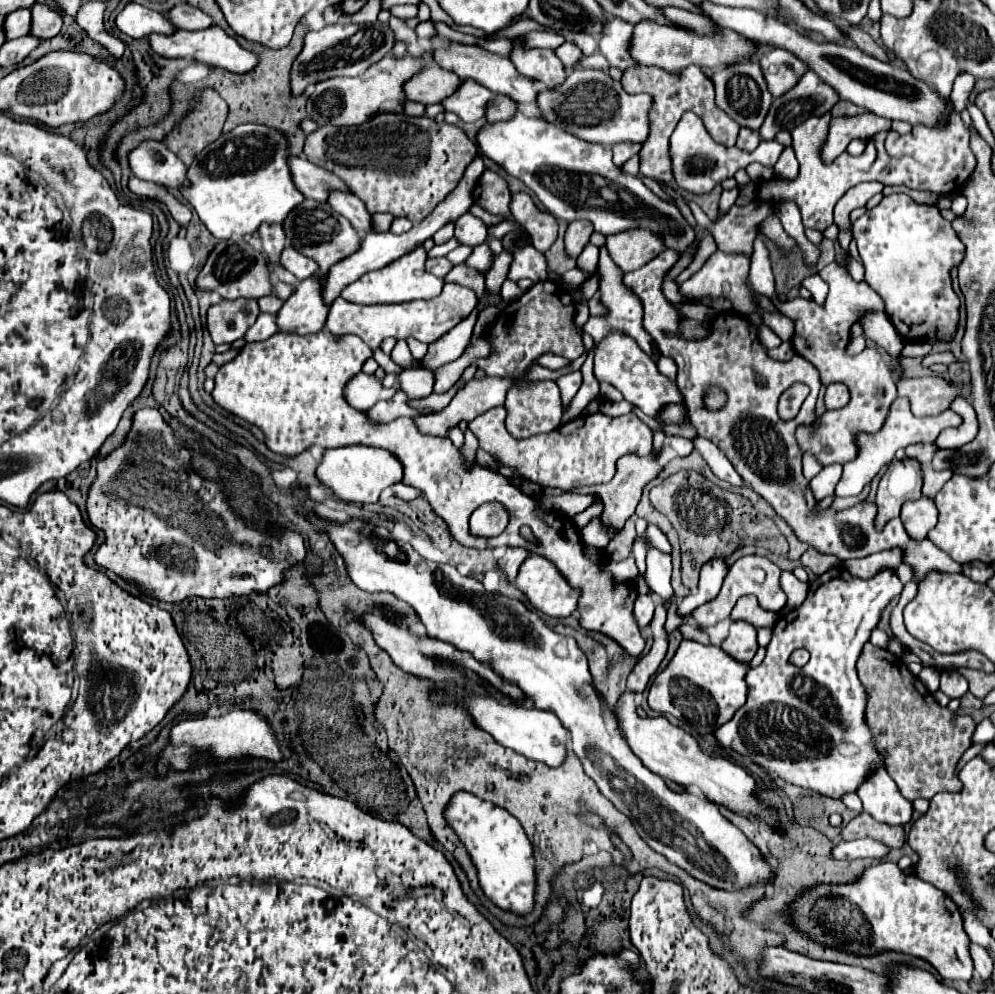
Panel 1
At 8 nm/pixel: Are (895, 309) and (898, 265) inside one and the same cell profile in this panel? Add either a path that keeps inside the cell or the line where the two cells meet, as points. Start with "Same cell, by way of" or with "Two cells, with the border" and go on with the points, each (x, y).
Same cell, by way of (905, 287)

